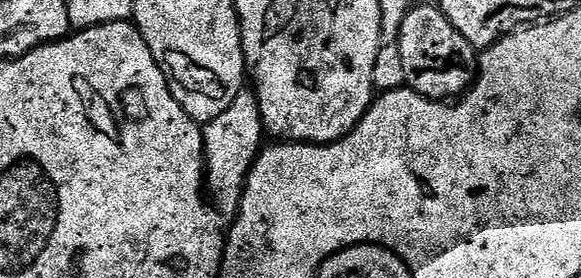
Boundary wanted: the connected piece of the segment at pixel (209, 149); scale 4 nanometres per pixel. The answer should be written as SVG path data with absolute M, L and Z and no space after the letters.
M251 89L237 93L236 100L229 105L229 109L213 117L203 127L205 183L213 199L215 194L214 202L224 216L231 217L238 212L239 204L243 201L243 188L247 186L251 167L264 143L265 132L259 99Z

